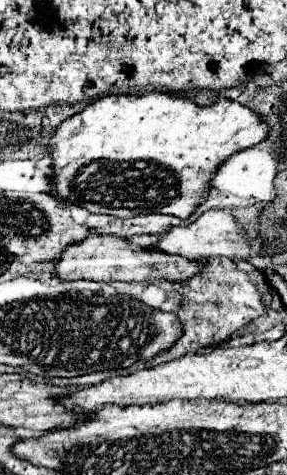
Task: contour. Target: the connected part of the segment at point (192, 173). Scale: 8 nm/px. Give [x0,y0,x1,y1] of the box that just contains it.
[48,93,268,219]

